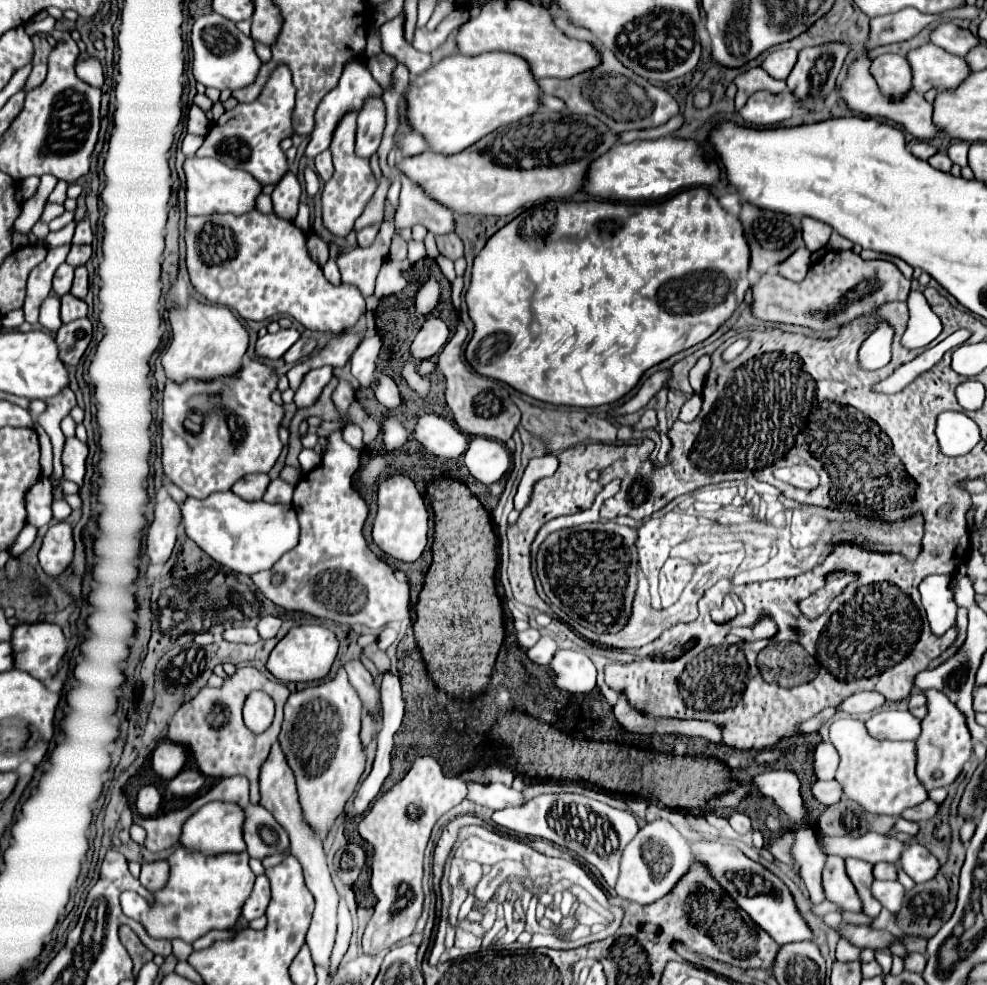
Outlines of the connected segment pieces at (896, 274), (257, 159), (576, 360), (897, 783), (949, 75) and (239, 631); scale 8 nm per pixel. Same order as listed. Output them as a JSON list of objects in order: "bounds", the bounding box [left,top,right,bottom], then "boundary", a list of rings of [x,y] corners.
[{"bounds":[753,251,911,329],"boundary":[[[829,251],[801,283],[765,273],[753,285],[753,315],[763,321],[795,323],[813,329],[839,329],[861,313],[873,313],[887,301],[907,301],[911,281],[891,261],[865,261],[853,251]]]},{"bounds":[197,65,295,185],"boundary":[[[279,65],[269,75],[259,97],[251,103],[235,105],[231,111],[225,111],[217,123],[211,125],[209,133],[197,157],[213,157],[233,169],[243,169],[251,173],[261,185],[277,185],[281,177],[289,171],[287,157],[281,151],[279,143],[285,137],[293,135],[291,113],[295,107],[295,87],[291,81],[291,71],[287,65]]]},{"bounds":[465,187,749,407],"boundary":[[[691,187],[683,193],[657,201],[657,203],[611,203],[611,201],[583,201],[583,203],[561,203],[547,201],[543,205],[535,205],[515,217],[509,225],[499,229],[485,249],[475,257],[471,287],[467,291],[467,307],[469,317],[475,323],[475,333],[467,345],[465,357],[471,367],[497,381],[503,381],[517,391],[545,401],[553,405],[573,405],[573,407],[599,407],[609,405],[627,395],[643,377],[643,373],[661,361],[695,347],[697,343],[711,337],[741,305],[745,291],[749,289],[747,281],[749,269],[749,245],[745,243],[743,227],[737,215],[727,213],[717,197],[705,187]]]},{"bounds":[829,717,927,815],"boundary":[[[851,717],[835,719],[829,725],[829,741],[841,757],[835,779],[841,783],[843,797],[859,803],[865,811],[875,815],[901,815],[905,809],[927,799],[927,791],[915,775],[913,741],[877,741],[861,721]]]},{"bounds":[905,43,971,95],"boundary":[[[931,43],[911,49],[905,59],[913,71],[913,91],[921,95],[937,85],[953,89],[971,73],[963,57],[951,55]]]},{"bounds":[223,627,259,645],"boundary":[[[231,627],[223,633],[223,639],[231,641],[231,643],[251,645],[251,643],[259,641],[259,633],[257,633],[257,629],[251,629],[251,627]]]}]

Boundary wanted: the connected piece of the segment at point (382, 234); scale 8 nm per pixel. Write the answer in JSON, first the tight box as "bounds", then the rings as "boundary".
{"bounds":[337,199,395,295],"boundary":[[[388,199],[385,200],[385,221],[382,221],[383,231],[379,231],[375,243],[367,249],[353,249],[337,259],[339,271],[343,281],[353,281],[353,285],[361,291],[361,295],[373,293],[373,283],[377,279],[377,273],[389,255],[389,243],[394,233],[395,209]]]}

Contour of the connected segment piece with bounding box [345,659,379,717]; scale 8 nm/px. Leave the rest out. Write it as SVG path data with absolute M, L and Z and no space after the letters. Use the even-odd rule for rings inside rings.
M351 659L345 663L345 671L349 675L351 685L357 689L361 701L363 701L363 711L375 717L375 709L377 709L377 687L373 683L371 673L365 669L365 665L359 659Z

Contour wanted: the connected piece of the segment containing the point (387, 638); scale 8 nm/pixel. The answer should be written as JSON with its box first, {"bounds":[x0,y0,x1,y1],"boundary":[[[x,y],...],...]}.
{"bounds":[377,627,397,651],"boundary":[[[385,627],[383,631],[381,631],[381,635],[379,635],[379,639],[377,639],[377,645],[379,645],[379,649],[381,651],[385,651],[393,641],[395,641],[395,637],[397,637],[397,631],[393,629],[393,627]]]}

